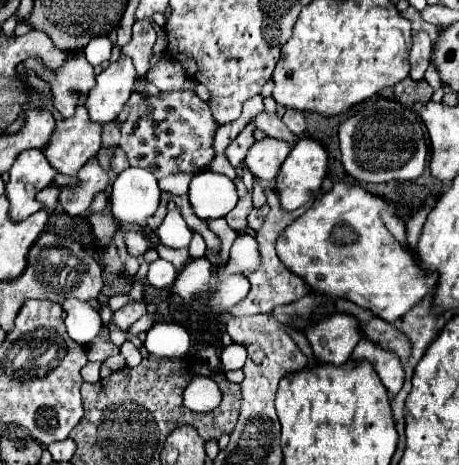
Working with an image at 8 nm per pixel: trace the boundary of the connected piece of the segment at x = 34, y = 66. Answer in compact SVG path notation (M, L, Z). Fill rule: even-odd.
M82 49L70 51L70 63L58 71L48 71L38 59L28 59L26 67L30 67L38 77L48 81L52 95L54 95L54 107L60 111L62 117L72 117L76 103L82 93L88 93L94 83L94 67L84 59Z

